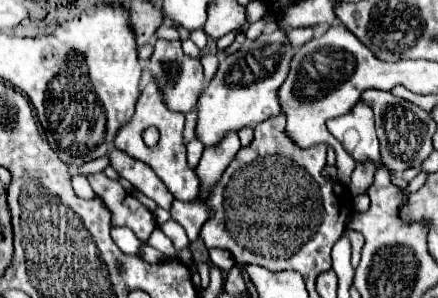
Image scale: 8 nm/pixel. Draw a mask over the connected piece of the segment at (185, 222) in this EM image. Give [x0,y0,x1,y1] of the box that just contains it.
[170,199,208,242]

